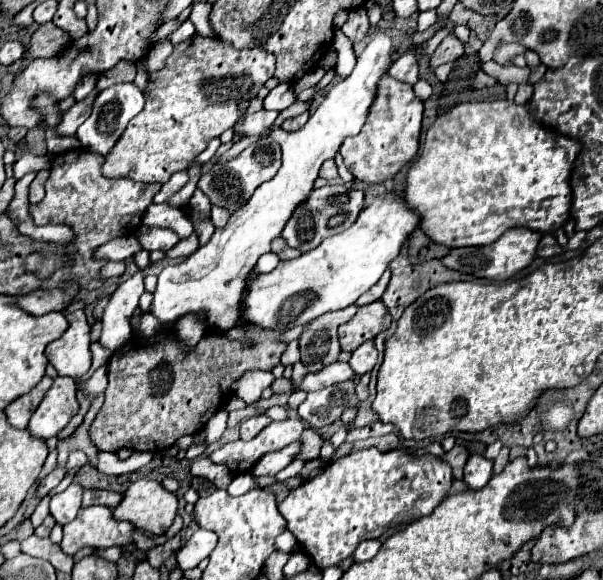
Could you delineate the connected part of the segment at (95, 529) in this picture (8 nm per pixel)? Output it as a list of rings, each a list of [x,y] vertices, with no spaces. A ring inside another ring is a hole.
[[[89,506],[81,508],[79,516],[63,526],[61,550],[73,556],[83,546],[93,548],[109,548],[109,546],[130,547],[131,552],[137,552],[140,561],[147,560],[147,555],[139,552],[135,540],[131,536],[131,522],[117,522],[113,518],[113,510],[107,506]]]

